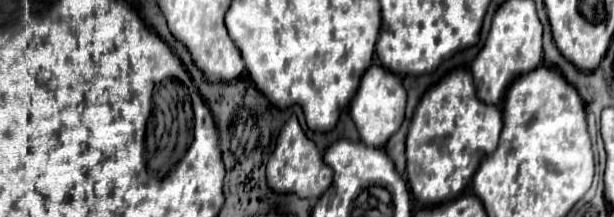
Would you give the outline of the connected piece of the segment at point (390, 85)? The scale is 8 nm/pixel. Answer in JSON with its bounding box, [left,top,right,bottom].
[351,65,407,149]

